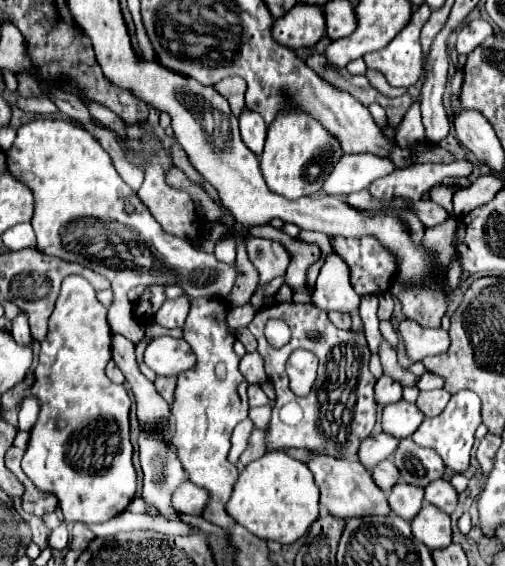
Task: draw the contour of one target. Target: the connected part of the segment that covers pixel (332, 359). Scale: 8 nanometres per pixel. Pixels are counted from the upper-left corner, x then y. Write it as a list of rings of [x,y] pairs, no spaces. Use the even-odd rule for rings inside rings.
[[[280,303],[270,309],[260,309],[256,313],[254,321],[248,325],[248,329],[258,339],[258,353],[266,361],[266,375],[272,381],[274,391],[276,391],[272,419],[270,419],[270,427],[266,433],[268,451],[302,447],[302,449],[312,451],[314,455],[356,459],[360,441],[364,441],[364,437],[368,437],[372,433],[374,423],[376,423],[376,411],[378,411],[378,405],[374,399],[376,379],[368,371],[370,351],[368,351],[364,333],[356,333],[352,329],[342,331],[342,329],[334,327],[332,321],[328,321],[326,311],[306,305],[306,303],[298,303],[298,305]],[[268,317],[282,317],[286,321],[286,325],[292,329],[292,339],[280,349],[274,349],[264,337],[264,327],[266,327]],[[312,333],[316,333],[318,337],[310,337]],[[296,349],[312,351],[320,361],[318,377],[316,377],[316,383],[312,385],[314,389],[310,389],[310,393],[306,397],[298,397],[290,391],[288,375],[284,369],[288,357]],[[290,401],[296,401],[304,411],[304,417],[298,425],[286,425],[278,417],[282,405],[286,405]]]

